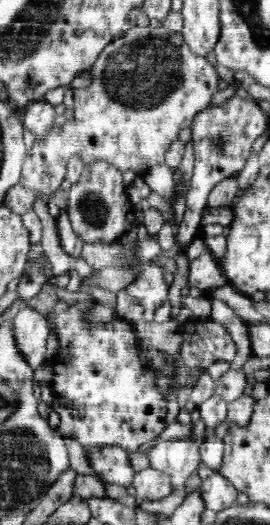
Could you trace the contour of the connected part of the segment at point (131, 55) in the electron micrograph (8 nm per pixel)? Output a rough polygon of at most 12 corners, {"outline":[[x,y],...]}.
{"outline":[[131,27],[36,136],[48,206],[72,158],[143,179],[216,89],[181,32]]}

